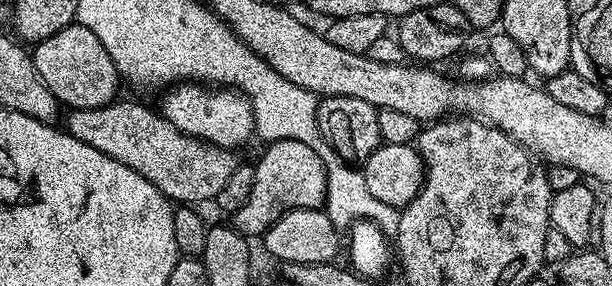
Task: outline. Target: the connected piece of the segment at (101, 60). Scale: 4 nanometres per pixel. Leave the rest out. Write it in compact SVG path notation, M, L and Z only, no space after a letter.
M79 24L62 28L62 32L54 32L54 36L35 43L31 55L38 76L65 107L73 110L98 108L107 106L117 97L122 75L114 60L110 60L110 52L102 48L102 40L98 40L90 28Z

